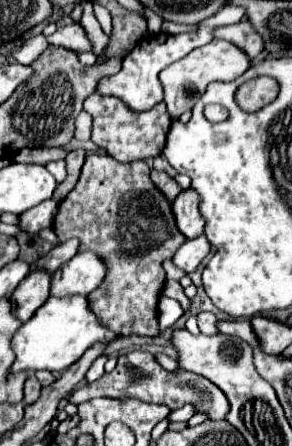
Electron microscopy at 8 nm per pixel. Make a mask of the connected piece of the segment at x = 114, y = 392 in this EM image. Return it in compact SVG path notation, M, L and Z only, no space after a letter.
M142 350L120 354L118 364L110 374L104 374L96 382L90 382L90 384L74 390L70 396L70 402L78 404L78 402L92 400L92 398L116 398L116 400L136 398L136 400L142 400L142 380L146 382L146 396L144 398L150 404L164 404L170 410L182 408L184 404L192 404L196 408L196 412L206 414L208 420L226 420L226 414L230 412L230 402L228 402L226 394L222 390L218 390L216 384L212 384L210 380L206 380L200 374L194 374L194 372L188 372L182 368L168 372L156 362L156 358L150 352L142 352Z

